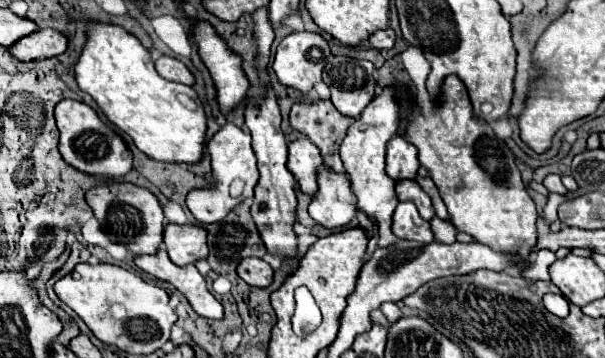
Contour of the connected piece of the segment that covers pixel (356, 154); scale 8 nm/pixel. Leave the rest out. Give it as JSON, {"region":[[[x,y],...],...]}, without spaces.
{"region":[[[383,89],[347,129],[347,137],[341,143],[341,161],[349,175],[351,191],[357,197],[357,211],[363,211],[379,227],[377,247],[389,247],[397,243],[391,231],[391,217],[399,199],[395,195],[393,179],[389,179],[389,175],[385,173],[385,145],[399,129],[399,105],[393,95],[395,89]]]}

